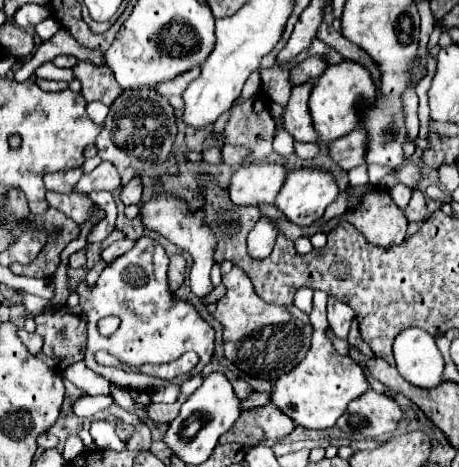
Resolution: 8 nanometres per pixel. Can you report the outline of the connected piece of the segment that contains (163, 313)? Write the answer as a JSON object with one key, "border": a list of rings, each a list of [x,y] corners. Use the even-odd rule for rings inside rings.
{"border":[[[143,236],[135,242],[135,246],[113,260],[111,264],[105,266],[101,272],[97,286],[93,290],[87,288],[85,282],[77,286],[77,294],[81,296],[81,308],[87,312],[87,330],[89,330],[89,340],[87,340],[87,354],[85,354],[85,364],[107,378],[109,382],[121,384],[131,390],[149,390],[151,386],[161,386],[163,382],[147,376],[147,374],[131,374],[123,372],[119,368],[109,368],[109,366],[99,366],[95,362],[95,352],[97,350],[109,350],[113,356],[119,360],[141,366],[141,364],[165,364],[177,360],[181,354],[193,350],[197,352],[200,360],[198,364],[187,374],[187,378],[199,374],[203,366],[213,358],[213,348],[215,348],[215,332],[213,328],[197,314],[197,310],[183,302],[175,300],[169,292],[169,282],[167,282],[167,266],[169,258],[165,250],[151,240],[149,236]],[[105,316],[119,316],[121,318],[121,328],[115,332],[113,338],[105,338],[97,332],[97,322],[99,318]]]}

